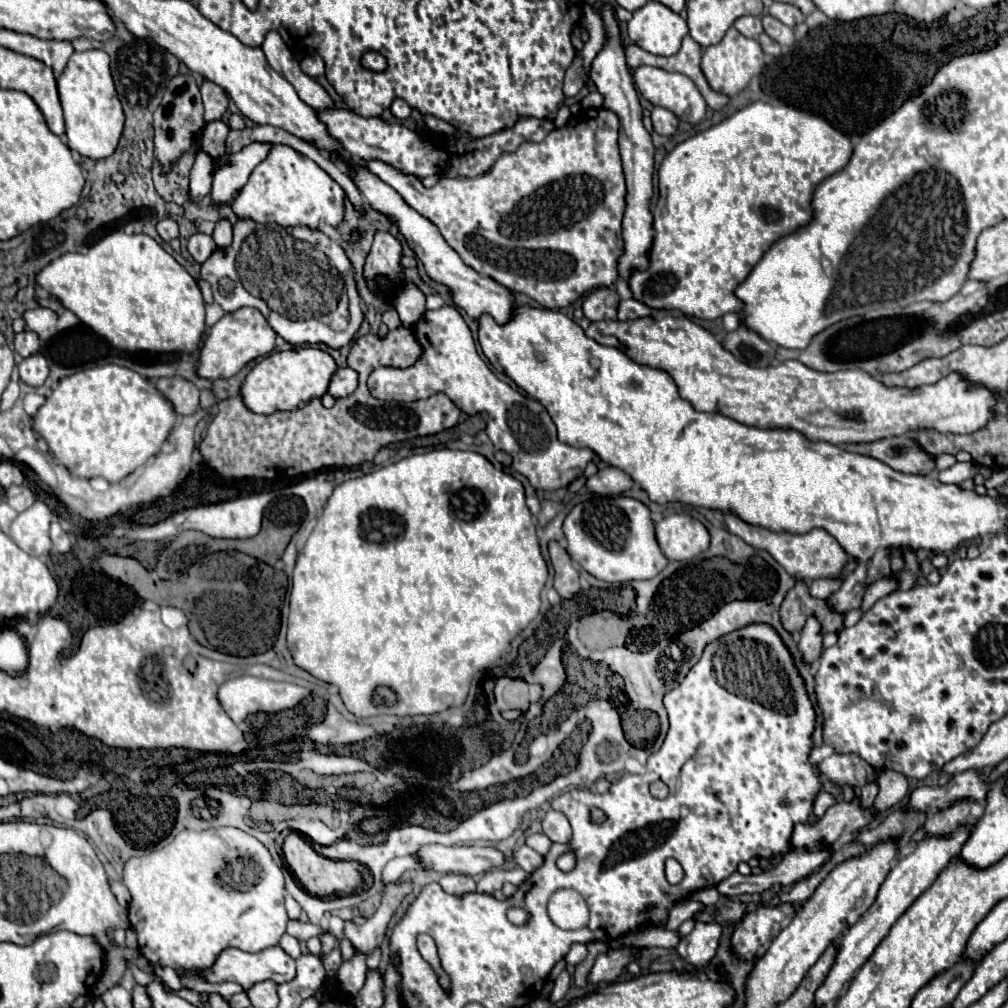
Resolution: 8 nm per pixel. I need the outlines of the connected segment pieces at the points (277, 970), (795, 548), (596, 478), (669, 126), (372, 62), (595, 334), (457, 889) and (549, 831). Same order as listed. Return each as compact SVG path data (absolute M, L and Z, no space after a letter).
M278 945L264 949L260 953L246 953L240 949L224 949L224 953L220 953L220 957L216 957L214 965L204 969L204 973L196 973L196 971L184 971L184 969L176 969L178 975L186 975L186 977L200 977L208 983L222 983L222 981L234 981L240 983L244 989L250 989L254 983L258 981L274 981L274 983L286 983L292 981L296 975L296 963L294 959L284 953Z
M724 511L724 525L730 533L742 537L748 545L756 547L756 549L764 549L768 551L792 577L800 577L802 581L810 583L814 579L822 579L822 577L840 577L842 569L846 567L848 563L848 555L846 551L838 545L838 541L826 533L824 529L812 529L808 533L802 533L802 535L796 535L796 533L788 533L788 531L780 531L780 533L774 533L774 531L768 531L764 527L756 527L756 525L750 525L746 521L742 521L736 513L732 511Z
M604 467L586 481L586 487L600 495L622 495L624 491L632 489L632 485L634 481L622 469L616 467Z
M664 107L652 109L652 123L654 123L656 133L660 135L674 135L678 129L678 117Z
M368 51L368 53L364 53L364 57L362 57L362 65L364 65L364 69L368 69L368 71L382 73L382 71L386 69L386 57L380 55L380 53L376 53L376 51Z
M660 315L658 319L654 317L646 317L646 319L636 319L636 321L610 321L610 319L604 319L604 321L598 321L598 323L590 323L590 327L586 329L586 335L594 341L598 341L600 345L610 345L610 347L618 347L622 353L626 353L632 361L640 363L640 365L648 365L648 367L654 367L654 369L660 369L660 371L666 371L676 387L678 387L678 393L682 399L690 401L692 407L696 411L706 411L706 413L720 413L720 415L726 415L734 421L740 421L744 425L760 425L760 429L796 429L800 433L804 433L804 437L808 437L808 441L828 441L832 445L846 445L846 443L870 443L870 441L878 441L878 439L886 439L886 437L894 437L894 435L904 435L908 431L916 431L916 429L936 429L940 433L974 433L974 431L980 431L988 425L988 421L996 415L992 409L996 407L998 403L998 391L992 391L984 385L972 385L966 377L962 377L960 373L950 373L946 375L944 379L940 379L936 385L924 385L924 387L916 387L916 389L908 389L908 387L888 387L884 385L882 381L878 381L876 377L872 377L870 373L862 371L862 369L852 369L852 371L838 371L838 373L820 373L820 371L814 371L814 369L808 369L806 365L802 365L800 361L784 361L784 363L774 363L774 365L768 365L764 369L760 367L750 367L742 361L738 361L730 351L726 351L720 343L716 343L714 335L710 331L706 331L704 327L692 323L690 319L686 317L680 317L680 319L674 319L674 317L668 317L668 315Z
M448 873L448 875L442 875L442 879L438 881L438 885L448 895L466 895L466 893L474 893L476 891L476 883L474 883L474 879L470 875Z
M550 809L546 817L542 819L542 829L544 829L544 835L548 835L552 843L570 843L572 839L572 829L570 829L568 819L554 809Z

